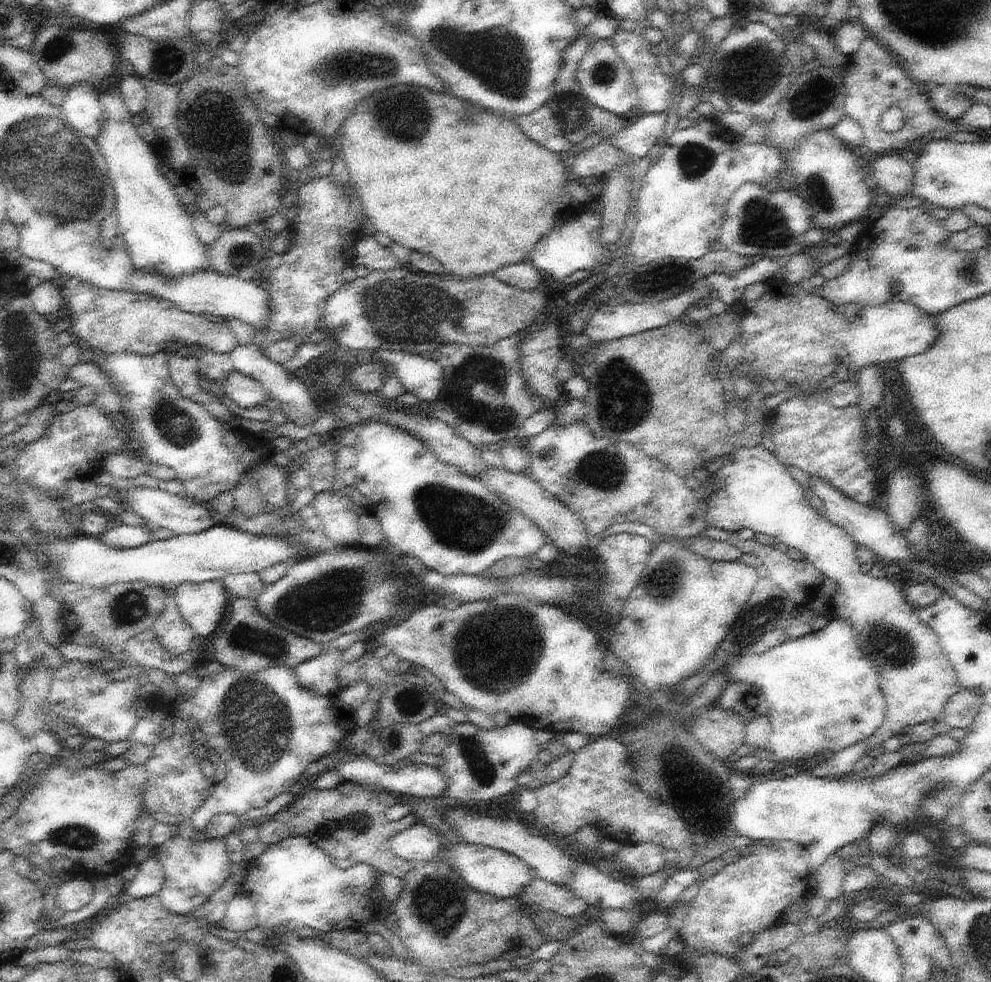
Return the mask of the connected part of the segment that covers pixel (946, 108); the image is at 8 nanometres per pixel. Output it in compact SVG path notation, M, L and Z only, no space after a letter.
M938 85L928 96L934 109L951 120L960 119L973 106L972 100L954 87Z

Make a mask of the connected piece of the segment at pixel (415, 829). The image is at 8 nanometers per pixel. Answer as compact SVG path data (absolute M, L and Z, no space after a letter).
M419 821L411 828L400 832L390 840L395 856L408 863L428 862L443 848L445 838L432 828Z

